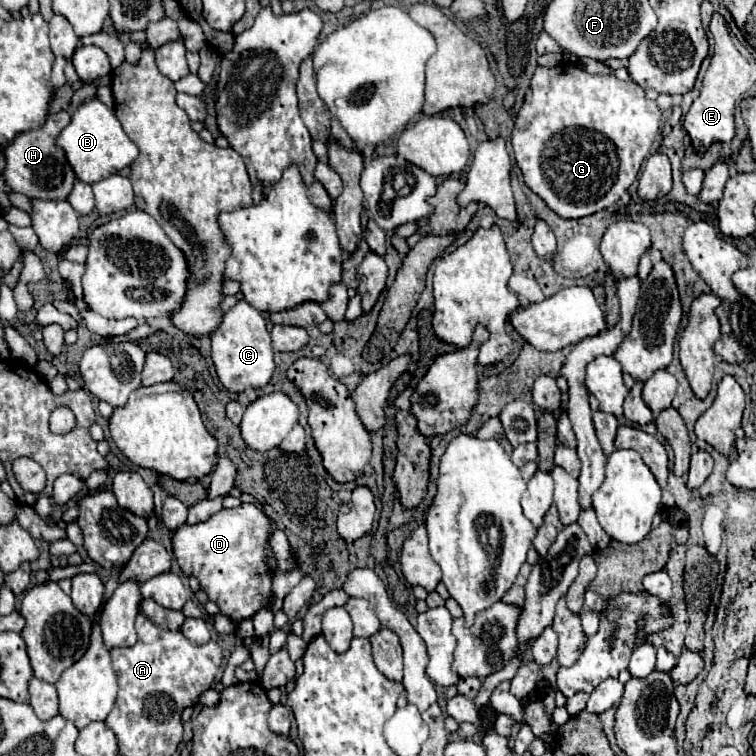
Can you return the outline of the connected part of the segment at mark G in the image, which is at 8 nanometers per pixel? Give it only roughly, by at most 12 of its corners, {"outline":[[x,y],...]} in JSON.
{"outline":[[537,67],[511,137],[559,217],[637,181],[661,109],[635,81]]}

